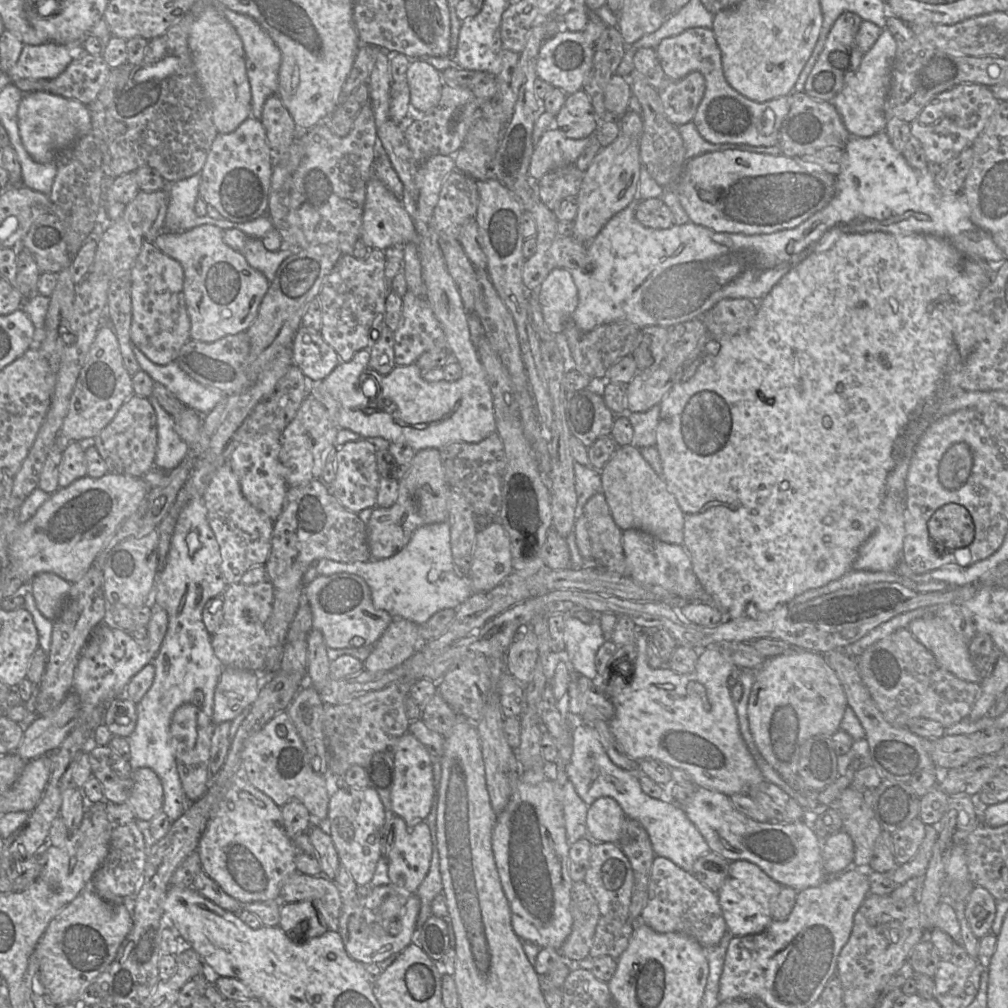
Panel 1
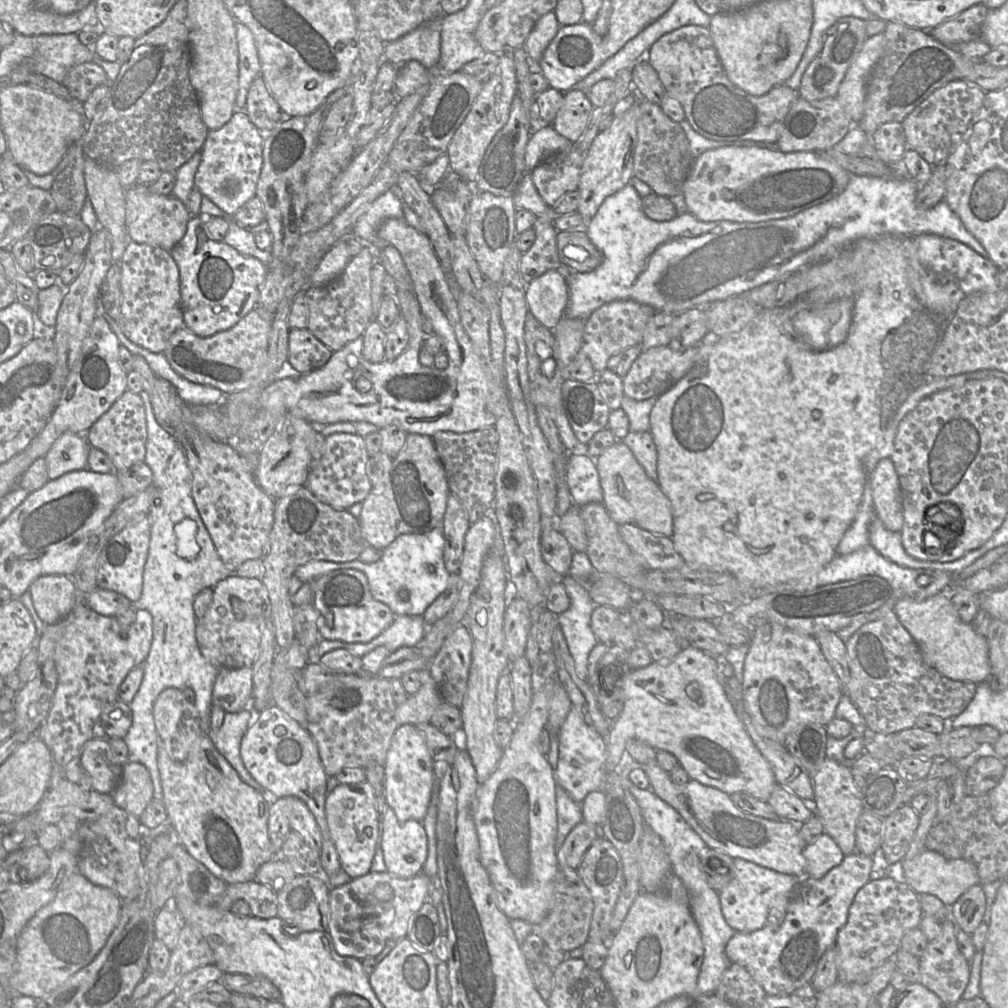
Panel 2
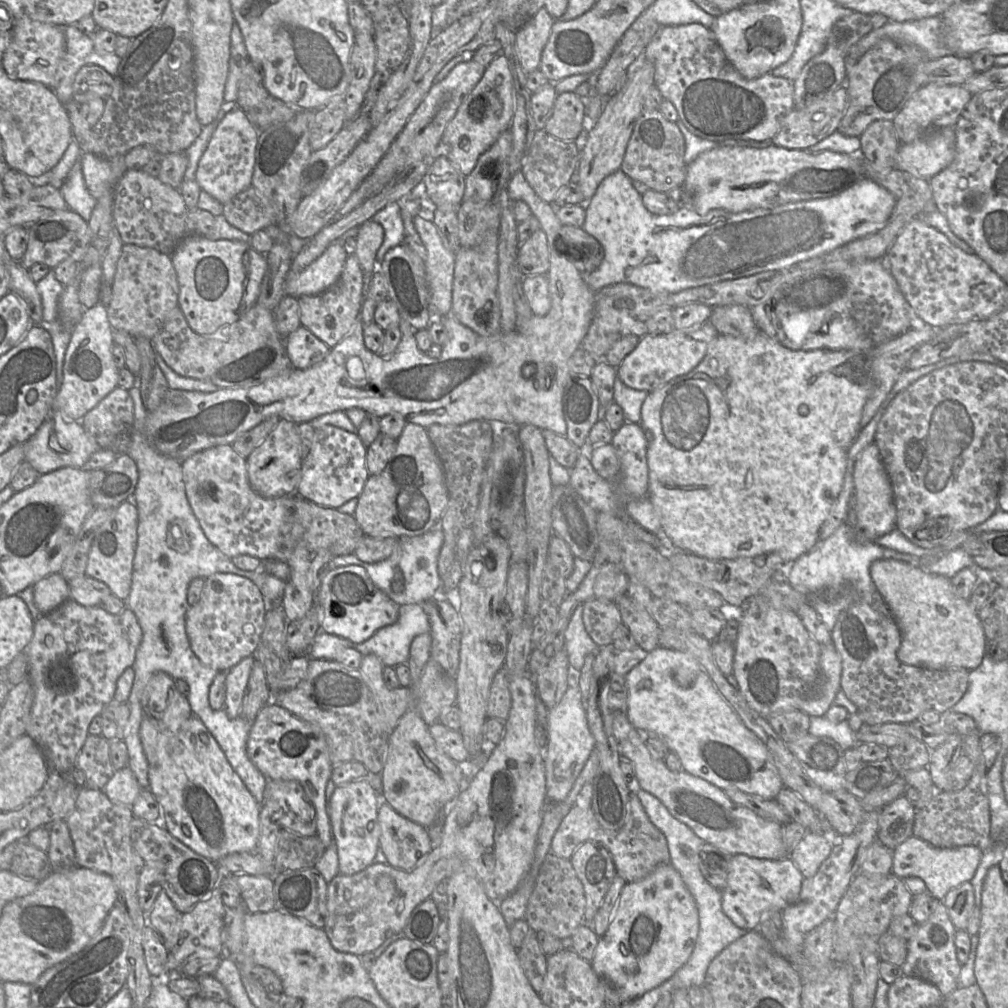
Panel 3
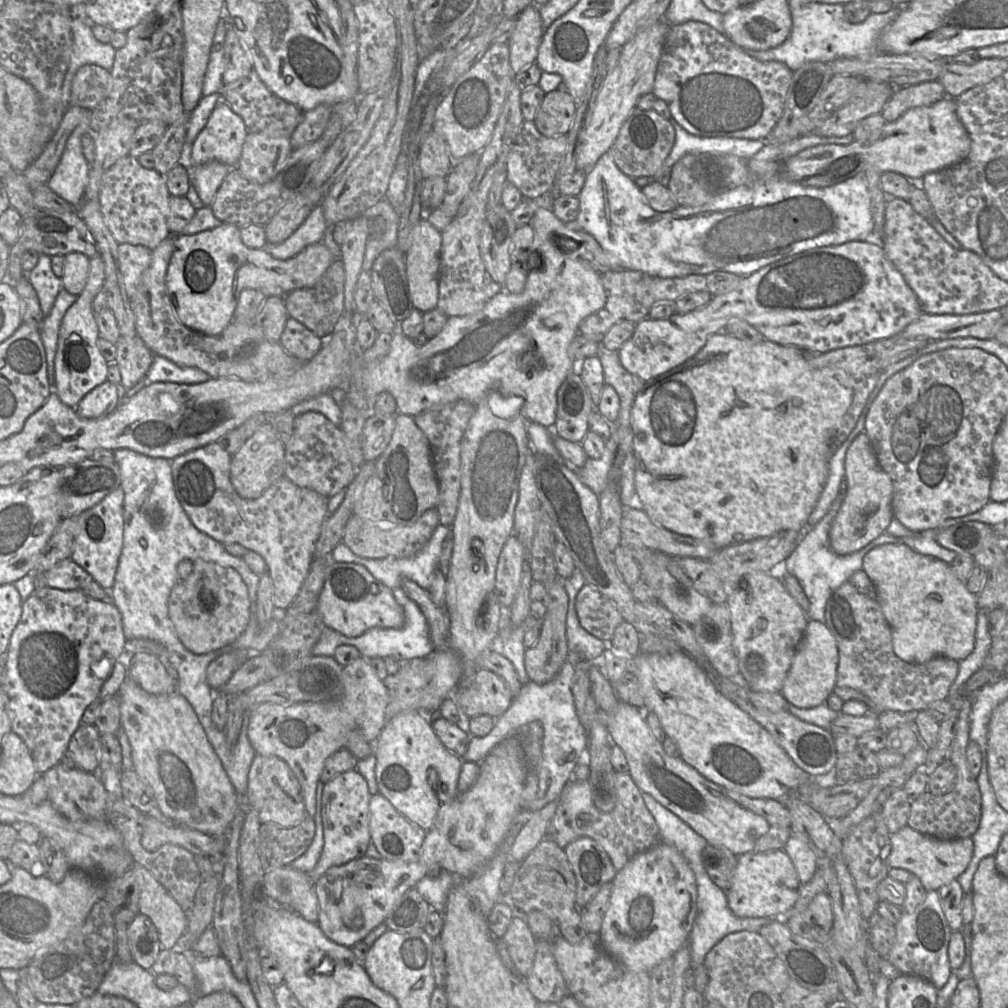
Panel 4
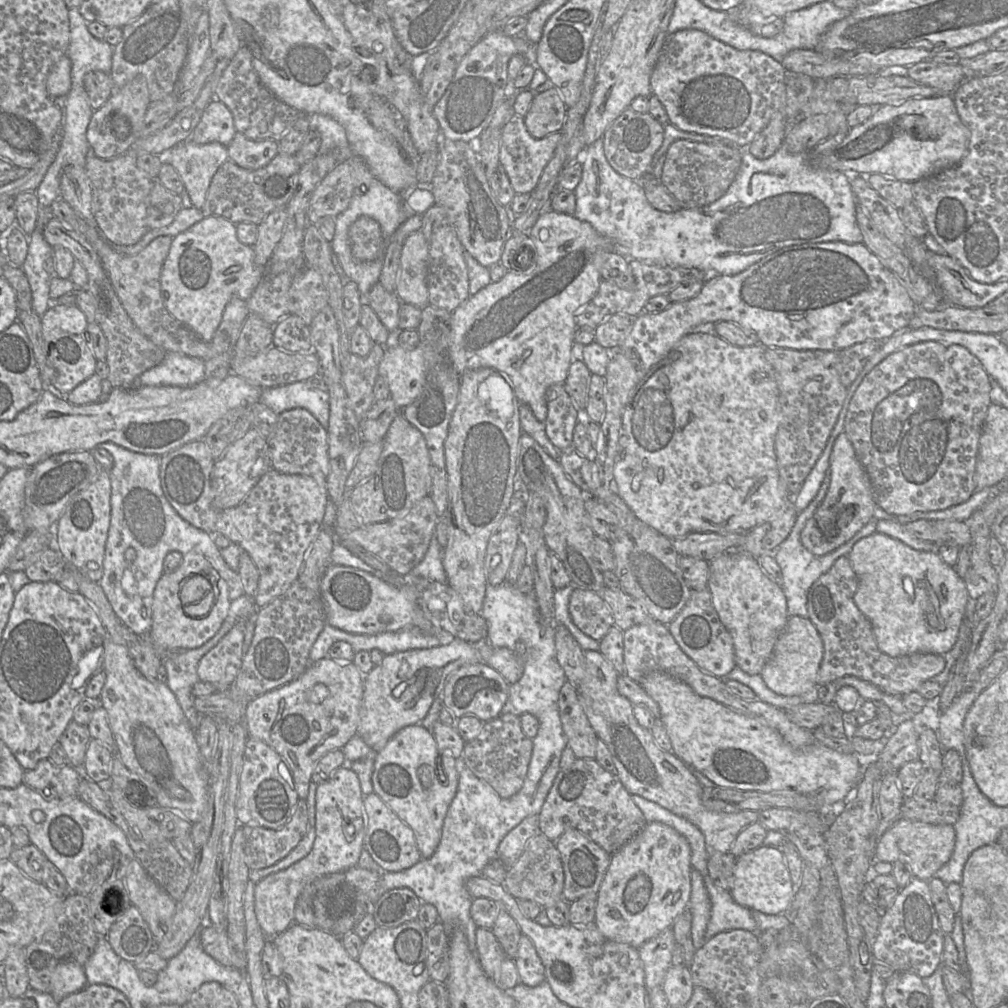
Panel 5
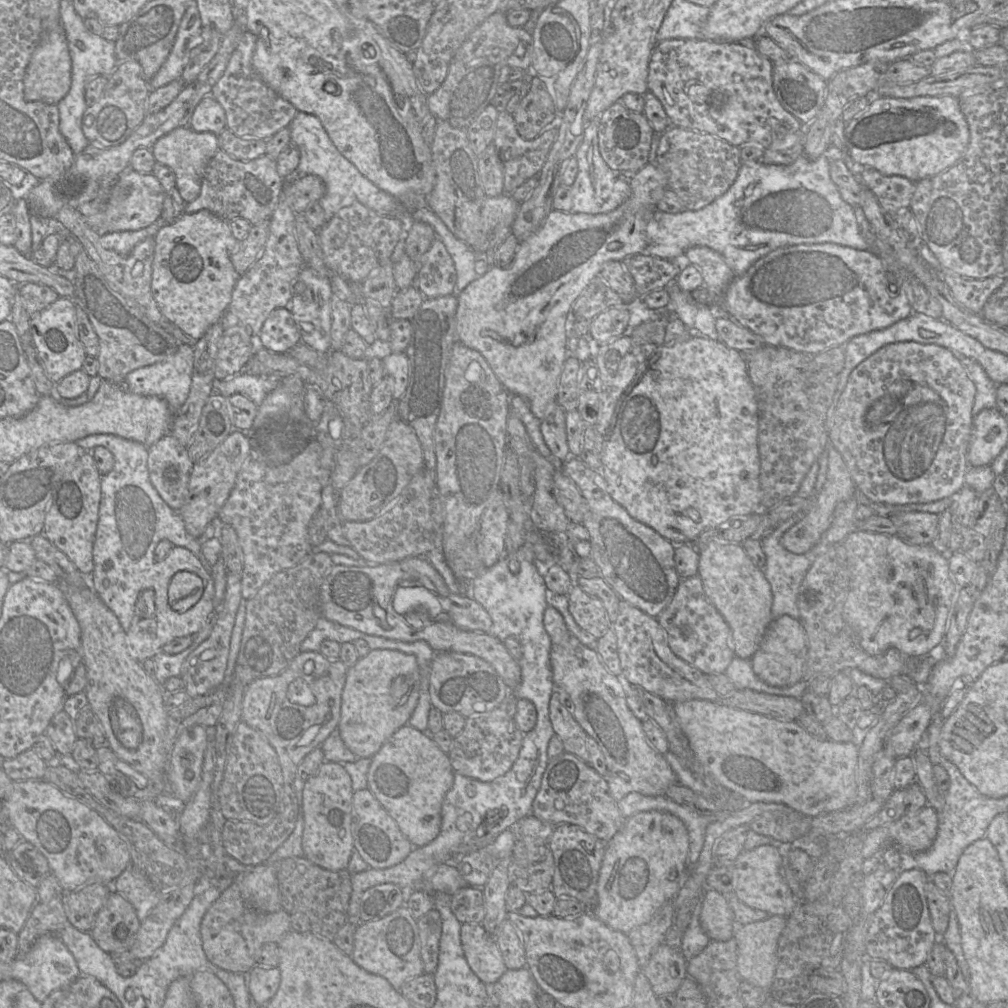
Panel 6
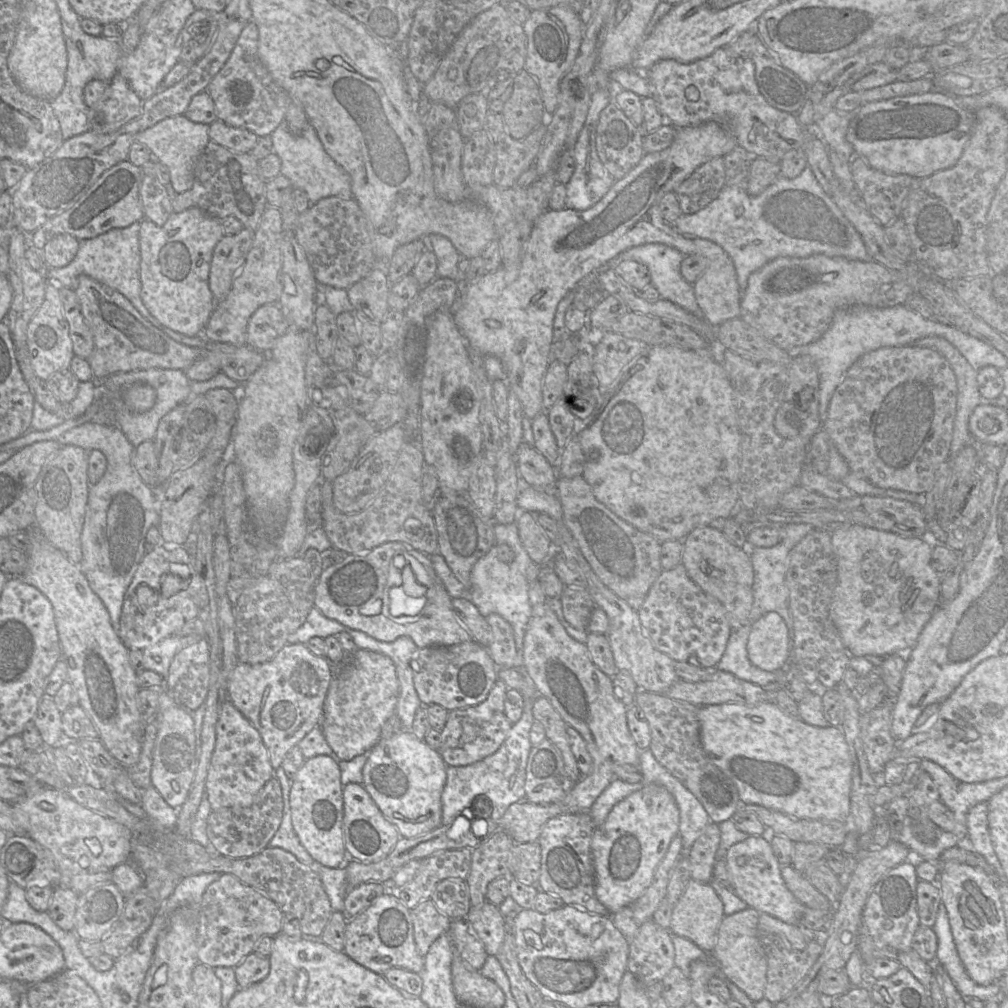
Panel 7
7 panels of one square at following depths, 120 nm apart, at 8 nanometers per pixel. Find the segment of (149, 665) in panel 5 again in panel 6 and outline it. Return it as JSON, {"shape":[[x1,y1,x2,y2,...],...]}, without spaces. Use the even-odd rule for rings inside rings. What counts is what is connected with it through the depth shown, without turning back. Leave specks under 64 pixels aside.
{"shape":[[173,546,164,560,155,562,143,572,142,591,136,601,131,627,126,632,126,645,130,656,141,663,162,652,163,647,175,638,197,634,215,616,214,595,214,582,210,569,206,569,201,560,189,549],[181,571,196,574,204,584,204,591,199,601,184,613,174,611,168,599,170,581,177,572]]}

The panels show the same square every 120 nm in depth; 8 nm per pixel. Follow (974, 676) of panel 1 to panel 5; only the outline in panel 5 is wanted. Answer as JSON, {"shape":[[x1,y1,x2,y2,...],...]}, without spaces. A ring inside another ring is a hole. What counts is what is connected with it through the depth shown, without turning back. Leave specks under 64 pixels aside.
{"shape":[[875,532,858,540,847,555,853,570,858,578,858,587,854,595,854,602,862,614,870,621,874,638,879,650,891,657,898,657,912,654,937,654,944,655,948,653,955,645,960,626,964,620,967,606,970,602,965,583,956,573,955,566,951,567,946,564,941,557,934,552,916,550,898,539,891,538,887,535]]}

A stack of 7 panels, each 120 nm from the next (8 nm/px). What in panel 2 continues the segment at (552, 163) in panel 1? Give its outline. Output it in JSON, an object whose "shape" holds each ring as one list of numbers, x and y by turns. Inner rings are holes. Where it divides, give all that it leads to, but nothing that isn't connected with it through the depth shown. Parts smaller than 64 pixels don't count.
{"shape":[[545,126,533,132,524,157,526,172,530,173,549,155,567,151,573,145,573,142,558,134,552,126]]}

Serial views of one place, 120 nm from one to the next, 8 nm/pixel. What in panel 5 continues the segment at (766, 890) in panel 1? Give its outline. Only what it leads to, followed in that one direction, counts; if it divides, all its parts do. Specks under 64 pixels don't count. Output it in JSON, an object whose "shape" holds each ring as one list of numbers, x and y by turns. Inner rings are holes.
{"shape":[[759,846,736,859,731,890,736,903,765,914,788,913,795,898,793,884,782,852,773,846]]}

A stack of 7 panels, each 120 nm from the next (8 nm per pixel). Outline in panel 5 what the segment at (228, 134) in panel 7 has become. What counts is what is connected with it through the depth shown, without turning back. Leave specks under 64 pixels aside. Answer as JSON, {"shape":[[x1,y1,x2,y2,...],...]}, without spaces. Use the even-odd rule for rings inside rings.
{"shape":[[241,133,235,134,233,140,227,146,227,152,231,161,249,170,265,167,279,154,277,141,255,141]]}

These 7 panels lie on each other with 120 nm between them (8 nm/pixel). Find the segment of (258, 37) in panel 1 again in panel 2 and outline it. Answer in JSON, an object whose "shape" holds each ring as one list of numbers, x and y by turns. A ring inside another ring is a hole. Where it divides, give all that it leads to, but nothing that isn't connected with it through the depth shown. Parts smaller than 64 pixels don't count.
{"shape":[[239,21,235,22,238,43,238,92,236,96,236,110,245,111,249,88,260,76,261,65,254,37,247,26]]}

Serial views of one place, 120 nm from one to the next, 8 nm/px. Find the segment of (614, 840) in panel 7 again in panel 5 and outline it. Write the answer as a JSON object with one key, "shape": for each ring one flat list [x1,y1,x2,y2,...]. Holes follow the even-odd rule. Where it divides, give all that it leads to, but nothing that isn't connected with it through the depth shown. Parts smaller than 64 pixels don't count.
{"shape":[[648,822,642,831,611,855,610,865,597,893,595,924,610,940,639,948,663,930,689,907,691,895,690,847,686,838,661,822]]}

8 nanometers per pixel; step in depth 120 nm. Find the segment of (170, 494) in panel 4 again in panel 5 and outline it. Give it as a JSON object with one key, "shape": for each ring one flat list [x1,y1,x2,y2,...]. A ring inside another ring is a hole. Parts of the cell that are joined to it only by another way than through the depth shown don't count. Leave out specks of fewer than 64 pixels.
{"shape":[[110,442,101,443,96,448,106,450,113,458,113,466,108,471,111,483,110,526,103,576,98,584,120,621,138,635,151,630,154,589,164,573,164,558,171,551,182,555,190,551,202,554,227,582,231,604,244,596,238,572,226,564,212,535,185,521,167,501,159,475,161,457,136,453],[228,617,220,630,209,641,198,648,187,650,174,658,166,659,162,665,167,671,166,685,175,694,185,716,194,730,201,725,203,714,194,705,193,686,199,682,197,674,201,658,217,645,223,636,236,624,238,617]]}

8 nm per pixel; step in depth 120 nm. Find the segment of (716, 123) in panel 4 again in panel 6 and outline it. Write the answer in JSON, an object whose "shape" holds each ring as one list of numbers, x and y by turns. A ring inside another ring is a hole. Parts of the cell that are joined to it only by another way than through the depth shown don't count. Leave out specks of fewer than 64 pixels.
{"shape":[[670,39,657,43,652,50,648,64,647,86,648,92,652,93,662,105,669,119,670,126,709,134,738,148,745,145,758,145,767,149,778,139,782,139,794,133,802,132,802,124,800,121,788,113,779,103,773,90,772,74,773,63,768,58,760,55,750,45,710,40]]}

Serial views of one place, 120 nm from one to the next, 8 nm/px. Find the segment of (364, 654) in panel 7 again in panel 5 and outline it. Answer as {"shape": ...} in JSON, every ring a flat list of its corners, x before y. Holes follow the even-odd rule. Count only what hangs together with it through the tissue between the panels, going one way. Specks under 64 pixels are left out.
{"shape":[[459,639,434,648,385,655,380,665,364,675,357,735,373,751,380,751,398,731,421,723,432,703,441,697,447,680,456,670,475,663,483,663,475,645]]}

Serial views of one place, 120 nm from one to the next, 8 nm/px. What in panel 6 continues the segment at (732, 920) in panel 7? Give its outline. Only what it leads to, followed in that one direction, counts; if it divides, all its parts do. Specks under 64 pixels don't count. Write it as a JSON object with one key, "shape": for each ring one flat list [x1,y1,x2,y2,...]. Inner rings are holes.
{"shape":[[780,915,748,924,735,925,733,937,738,946,737,968,742,981,769,990,775,974,778,939,785,928,787,918]]}

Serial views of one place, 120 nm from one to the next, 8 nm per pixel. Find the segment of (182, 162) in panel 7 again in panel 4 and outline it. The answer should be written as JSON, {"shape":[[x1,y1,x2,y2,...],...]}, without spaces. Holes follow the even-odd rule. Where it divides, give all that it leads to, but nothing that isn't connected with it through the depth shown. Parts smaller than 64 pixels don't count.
{"shape":[[218,161,192,165,188,169,191,186,195,188,206,207,212,205,216,193,230,169,229,166]]}

